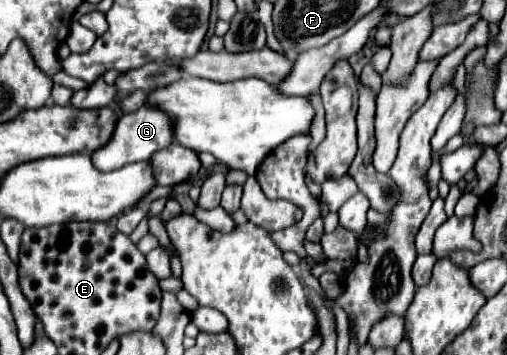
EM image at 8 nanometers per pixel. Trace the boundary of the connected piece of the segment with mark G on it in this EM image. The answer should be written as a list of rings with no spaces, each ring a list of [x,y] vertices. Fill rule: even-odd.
[[[145,103],[141,105],[137,111],[133,113],[123,113],[113,137],[109,139],[107,145],[103,145],[101,149],[97,149],[91,159],[95,163],[97,169],[101,171],[111,171],[111,169],[119,169],[123,165],[129,163],[137,163],[137,161],[149,161],[153,157],[153,153],[157,153],[163,147],[169,147],[175,141],[175,133],[173,133],[173,117],[169,113],[163,113],[159,107]]]

